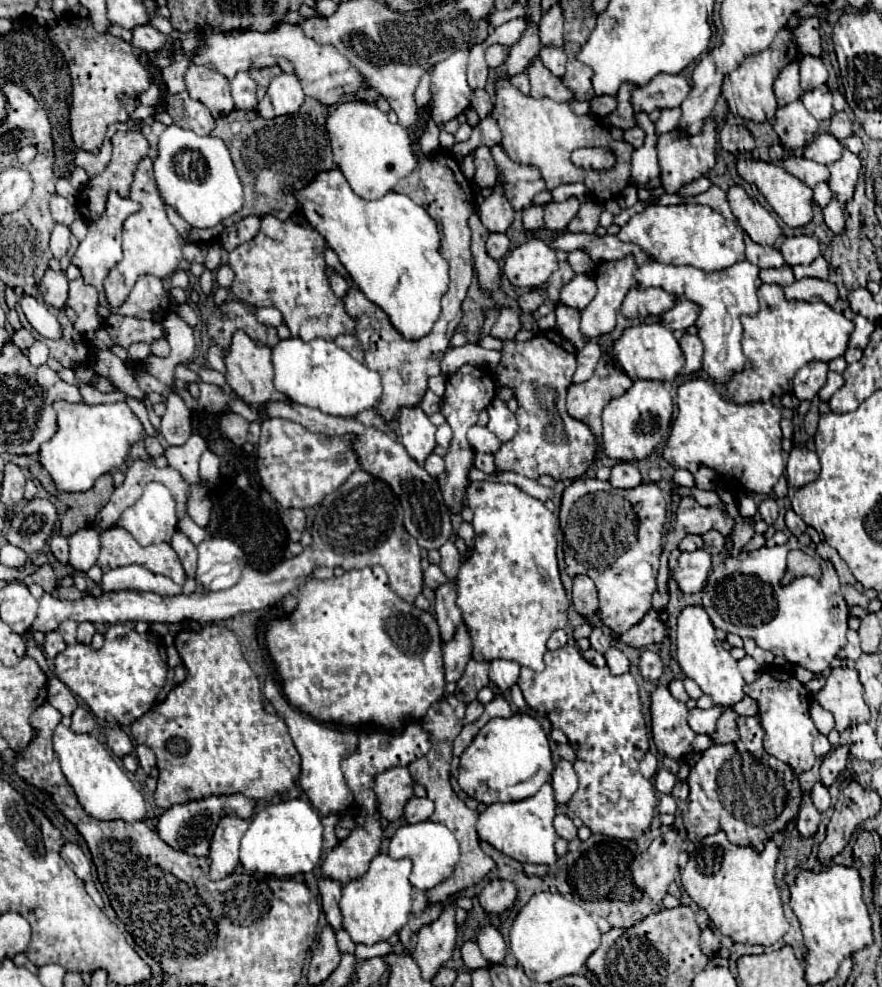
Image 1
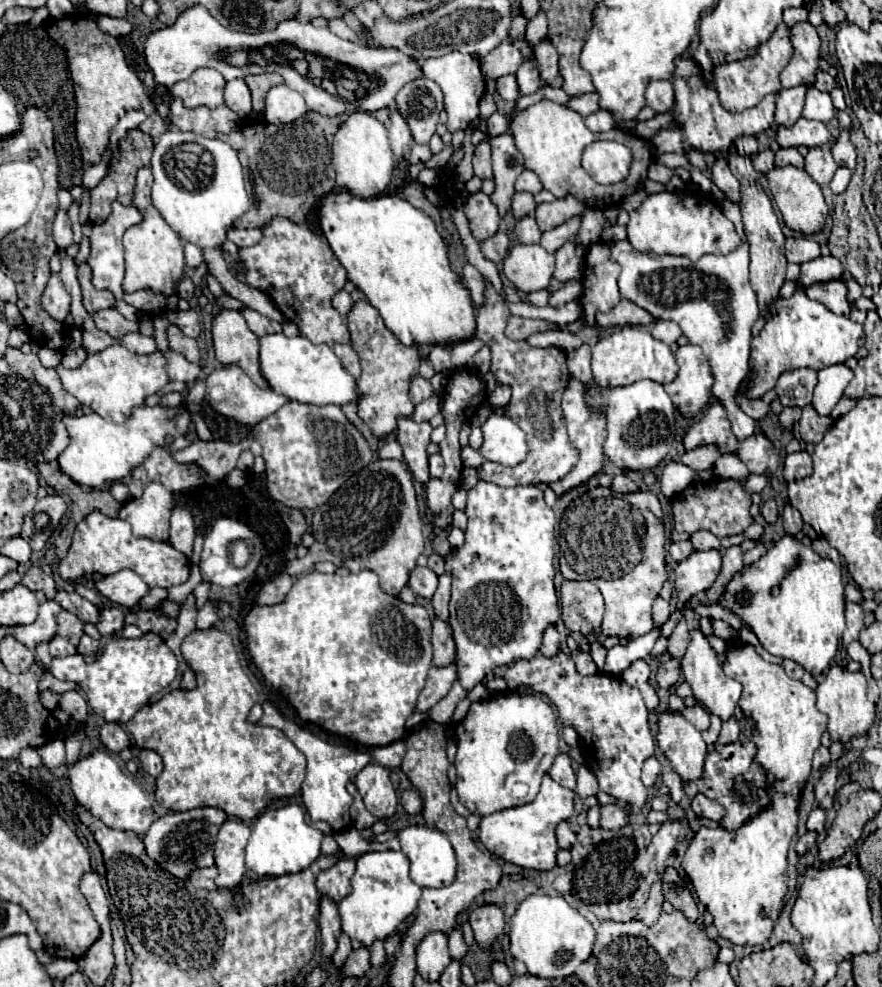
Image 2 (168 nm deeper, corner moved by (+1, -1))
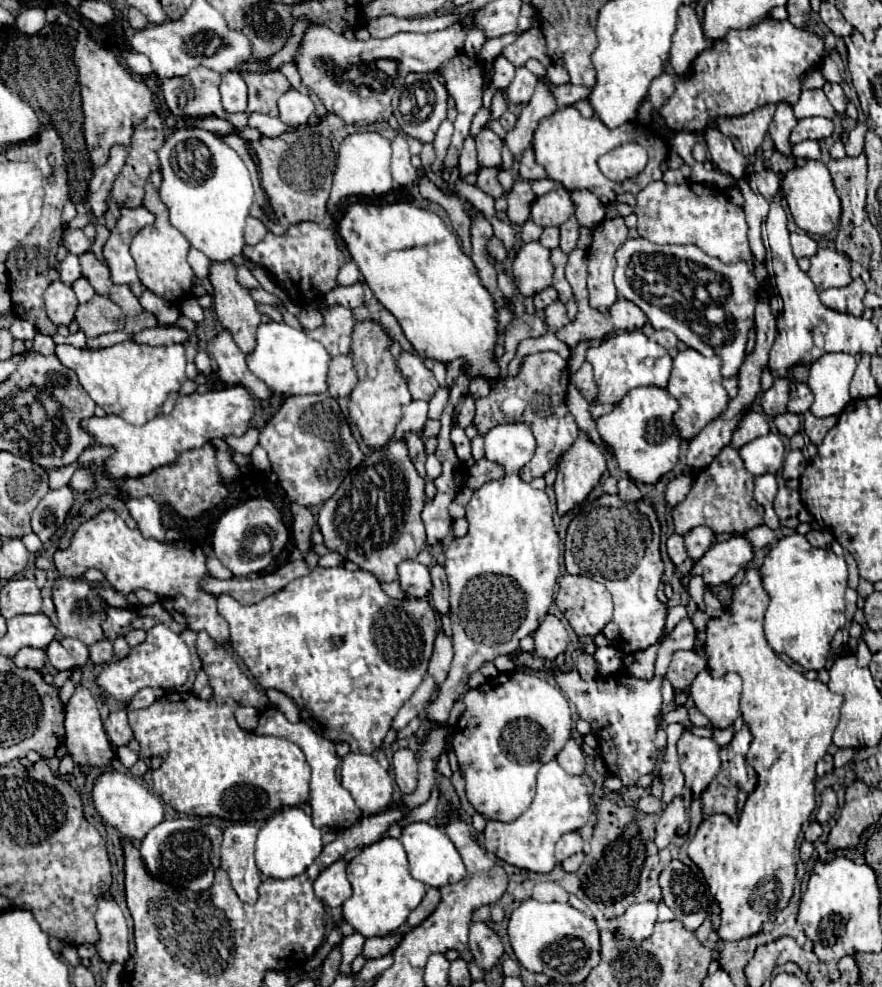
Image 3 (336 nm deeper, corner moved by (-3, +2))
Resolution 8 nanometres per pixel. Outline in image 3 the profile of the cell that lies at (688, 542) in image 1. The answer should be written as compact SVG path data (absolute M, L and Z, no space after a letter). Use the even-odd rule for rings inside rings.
M676 533L668 537L668 541L666 541L666 551L668 551L668 557L672 559L672 563L674 563L676 567L680 567L680 565L688 559L686 549L684 549L684 539L682 539L680 535L676 535Z

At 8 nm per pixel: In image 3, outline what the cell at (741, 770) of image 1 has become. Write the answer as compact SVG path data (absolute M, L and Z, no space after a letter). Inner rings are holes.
M740 731L740 733L736 733L736 737L734 737L732 743L724 745L724 747L720 749L722 767L720 767L720 771L718 771L718 777L714 777L714 781L710 783L710 787L700 795L704 815L728 813L734 821L738 821L748 793L752 793L754 787L756 787L756 773L754 773L754 769L746 763L748 743L750 743L750 733L748 733L748 731Z

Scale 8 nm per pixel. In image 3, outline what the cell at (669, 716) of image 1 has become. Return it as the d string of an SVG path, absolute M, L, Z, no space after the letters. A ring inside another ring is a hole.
M684 731L678 741L678 757L684 773L686 789L694 795L700 795L720 769L720 747L712 739L696 737L690 731Z

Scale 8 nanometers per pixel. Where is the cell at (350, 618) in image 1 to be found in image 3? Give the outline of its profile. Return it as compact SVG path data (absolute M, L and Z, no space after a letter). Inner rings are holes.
M314 567L310 575L294 579L292 583L288 583L278 593L274 593L274 595L270 595L270 597L266 597L266 599L262 599L260 603L254 603L254 605L242 605L230 595L220 595L218 597L218 613L230 623L230 643L232 643L234 651L240 655L240 659L246 663L252 677L260 683L262 689L282 691L284 695L288 695L298 705L300 719L304 723L308 723L316 733L324 735L326 739L330 739L334 743L348 743L352 753L366 753L366 755L370 755L374 749L378 749L382 745L386 733L390 731L390 725L392 725L396 711L412 697L416 687L426 677L428 659L432 655L432 647L434 647L434 639L436 639L436 611L430 607L430 603L426 599L412 599L412 597L390 599L382 591L378 579L372 573L368 573L368 571L348 571L344 567L332 567L332 569Z

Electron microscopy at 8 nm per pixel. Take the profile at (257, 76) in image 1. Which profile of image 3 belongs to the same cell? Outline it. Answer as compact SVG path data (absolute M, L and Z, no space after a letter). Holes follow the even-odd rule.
M272 71L266 75L248 73L244 77L248 85L248 107L246 115L258 111L266 115L278 115L278 97L290 89L290 81L280 73Z

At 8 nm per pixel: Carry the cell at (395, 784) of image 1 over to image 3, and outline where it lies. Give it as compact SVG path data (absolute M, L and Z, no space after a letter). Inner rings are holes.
M348 753L340 765L342 787L350 791L364 815L386 811L392 803L392 777L372 755Z

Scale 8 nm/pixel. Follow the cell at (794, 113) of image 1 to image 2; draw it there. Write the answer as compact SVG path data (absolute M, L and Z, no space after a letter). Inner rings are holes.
M798 118L796 124L792 126L776 128L776 142L780 144L780 148L790 148L790 146L816 148L816 146L828 144L828 138L830 138L830 132L826 124L818 120L808 120L808 118Z

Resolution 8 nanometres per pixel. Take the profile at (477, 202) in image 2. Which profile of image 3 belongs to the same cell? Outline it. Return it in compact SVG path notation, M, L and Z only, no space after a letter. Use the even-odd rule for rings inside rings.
M486 167L486 169L480 169L478 179L476 179L476 187L480 187L484 193L492 195L494 199L502 197L502 193L504 193L504 189L498 181L498 173L500 173L500 167Z

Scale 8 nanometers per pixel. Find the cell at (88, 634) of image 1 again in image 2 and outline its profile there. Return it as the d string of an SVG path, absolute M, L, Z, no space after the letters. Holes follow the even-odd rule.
M84 634L84 636L80 638L80 644L78 644L78 652L80 652L80 654L88 656L88 654L98 652L98 648L100 648L100 642L94 640L94 638L90 638L88 634Z

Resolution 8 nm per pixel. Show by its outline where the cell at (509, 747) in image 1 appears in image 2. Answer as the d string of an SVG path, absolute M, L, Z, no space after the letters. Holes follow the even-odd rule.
M496 692L492 698L474 702L466 718L456 726L458 752L456 752L456 792L460 802L474 814L486 816L504 808L528 804L536 798L542 776L550 770L558 756L558 728L552 706L540 694Z

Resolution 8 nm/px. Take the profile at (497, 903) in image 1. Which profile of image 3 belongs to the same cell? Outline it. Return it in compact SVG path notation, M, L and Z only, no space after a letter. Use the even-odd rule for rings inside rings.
M472 923L470 925L468 949L472 953L474 963L482 971L492 969L500 961L500 957L504 955L504 949L502 949L498 935L486 923Z

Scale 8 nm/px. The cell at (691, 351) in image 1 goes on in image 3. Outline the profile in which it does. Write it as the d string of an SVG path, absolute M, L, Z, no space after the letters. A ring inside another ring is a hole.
M686 349L676 355L674 369L672 369L666 389L680 403L680 409L674 415L674 425L684 441L690 441L692 437L696 437L710 421L714 421L728 407L728 393L722 385L720 359L716 359L716 357L708 359L702 353L698 353L696 349Z

